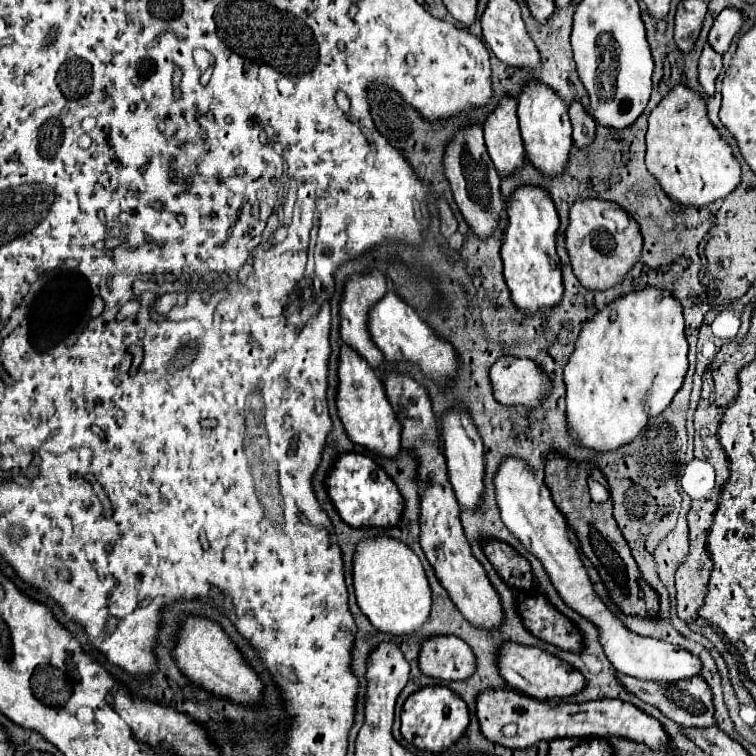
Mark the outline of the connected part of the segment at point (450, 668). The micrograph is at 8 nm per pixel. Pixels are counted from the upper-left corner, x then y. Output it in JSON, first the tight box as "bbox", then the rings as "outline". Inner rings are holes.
{"bbox":[419,635,475,681],"outline":[[[435,635],[421,643],[419,669],[441,681],[463,681],[475,673],[475,657],[459,637]]]}

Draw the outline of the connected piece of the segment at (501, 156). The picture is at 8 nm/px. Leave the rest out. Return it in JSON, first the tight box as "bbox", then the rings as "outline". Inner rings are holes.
{"bbox":[485,97,523,175],"outline":[[[503,97],[485,117],[485,145],[499,175],[509,175],[523,165],[523,139],[517,121],[517,101]]]}

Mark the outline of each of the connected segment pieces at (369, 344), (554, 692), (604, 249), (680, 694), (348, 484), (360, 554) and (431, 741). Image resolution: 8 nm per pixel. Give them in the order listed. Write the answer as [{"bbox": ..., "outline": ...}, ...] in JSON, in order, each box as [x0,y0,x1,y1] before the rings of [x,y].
[{"bbox":[339,271,387,369],"outline":[[[369,271],[369,273],[363,273],[363,275],[353,275],[347,283],[345,283],[345,289],[343,289],[343,297],[339,301],[339,319],[341,319],[341,339],[355,347],[359,351],[359,355],[363,355],[363,359],[373,365],[373,369],[381,367],[383,365],[383,353],[375,347],[375,343],[371,341],[369,337],[369,331],[367,331],[367,311],[371,305],[375,305],[383,295],[387,293],[387,281],[383,277],[381,271]]]},{"bbox":[497,641,585,699],"outline":[[[517,641],[503,643],[497,651],[497,669],[499,675],[507,681],[509,687],[519,689],[531,697],[539,699],[553,699],[553,697],[567,697],[579,693],[585,687],[583,675],[573,669],[569,663],[561,661],[559,657],[531,645],[521,645]]]},{"bbox":[565,199,643,289],"outline":[[[581,199],[575,201],[569,209],[569,225],[565,229],[565,249],[573,267],[575,277],[581,281],[587,289],[609,289],[615,283],[619,283],[625,273],[639,261],[643,237],[639,231],[639,225],[633,217],[629,217],[629,227],[623,231],[617,231],[613,221],[603,217],[603,209],[617,207],[613,201],[603,199]]]},{"bbox":[615,671,715,725],"outline":[[[615,671],[615,677],[619,679],[621,687],[633,695],[637,695],[641,701],[655,705],[665,717],[673,719],[677,725],[715,725],[715,717],[713,717],[713,701],[711,701],[711,689],[709,685],[701,679],[701,677],[687,677],[687,679],[679,679],[679,681],[671,681],[671,683],[663,683],[663,681],[641,681],[637,677],[629,677],[623,675],[619,671]]]},{"bbox":[325,453,403,527],"outline":[[[341,453],[325,479],[325,487],[339,517],[351,527],[395,525],[399,513],[403,513],[403,497],[399,495],[397,487],[387,477],[387,473],[383,473],[383,469],[367,455]]]},{"bbox":[353,537,431,635],"outline":[[[367,537],[361,539],[353,555],[353,587],[357,605],[379,631],[409,635],[421,627],[431,611],[431,589],[419,557],[399,539]]]},{"bbox":[401,685,469,751],"outline":[[[429,685],[415,691],[401,709],[401,733],[403,737],[419,749],[425,751],[443,751],[451,747],[469,727],[469,711],[465,701],[461,701],[445,685]]]}]

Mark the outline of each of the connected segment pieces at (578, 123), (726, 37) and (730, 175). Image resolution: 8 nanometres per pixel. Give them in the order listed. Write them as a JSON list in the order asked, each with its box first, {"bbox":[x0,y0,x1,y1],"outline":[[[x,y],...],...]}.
[{"bbox":[569,101,595,147],"outline":[[[573,101],[569,105],[569,119],[573,125],[573,143],[587,147],[595,137],[595,119],[583,109],[579,101]]]},{"bbox":[709,7,743,53],"outline":[[[725,7],[717,17],[709,31],[709,43],[717,53],[725,53],[731,45],[731,39],[743,25],[743,13],[735,7]]]},{"bbox":[647,85,741,207],"outline":[[[675,85],[661,101],[659,105],[649,113],[649,131],[647,131],[647,169],[653,177],[659,179],[665,193],[679,203],[685,205],[697,205],[703,207],[711,201],[727,197],[741,181],[741,169],[733,155],[731,145],[721,137],[719,129],[709,121],[707,117],[707,103],[703,97],[685,87]]]}]

